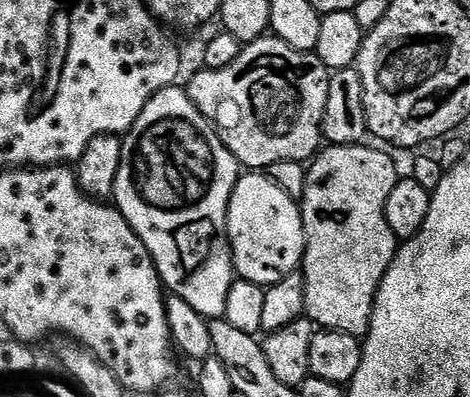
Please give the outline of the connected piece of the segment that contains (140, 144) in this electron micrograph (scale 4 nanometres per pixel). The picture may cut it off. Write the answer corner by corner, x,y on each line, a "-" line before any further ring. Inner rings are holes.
185,88
162,89
140,111
140,119
125,134
120,155
120,171
116,171
113,204
148,247
150,258
163,286
173,296
184,299
188,307
200,311
209,322
225,318
228,291
236,279
230,236
226,230
230,196
240,176
238,161
222,142
222,134
192,103

